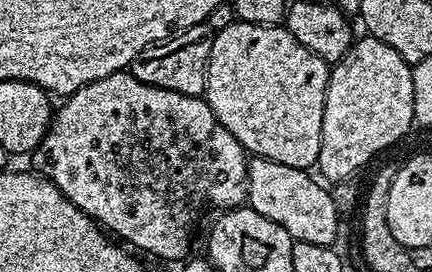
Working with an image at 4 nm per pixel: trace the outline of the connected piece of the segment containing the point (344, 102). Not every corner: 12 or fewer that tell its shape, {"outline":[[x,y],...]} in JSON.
{"outline":[[364,35],[331,66],[315,168],[347,181],[414,125],[413,66]]}

